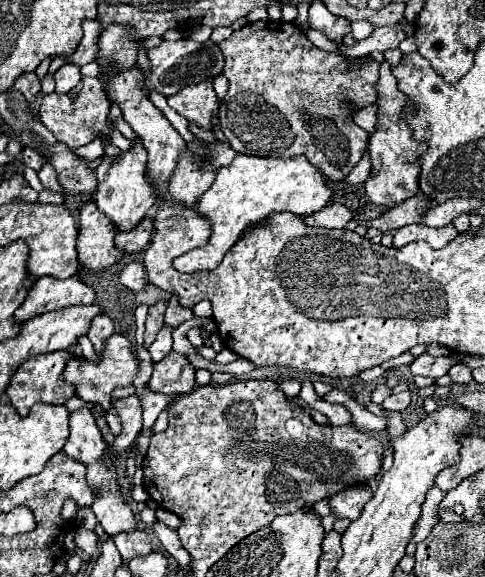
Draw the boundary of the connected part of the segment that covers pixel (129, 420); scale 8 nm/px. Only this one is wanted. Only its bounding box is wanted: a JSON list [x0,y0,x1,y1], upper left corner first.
[108,395,142,457]

